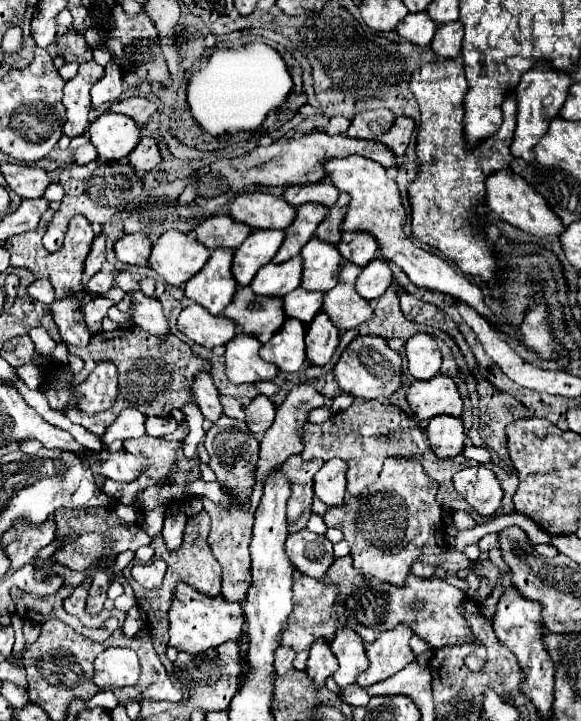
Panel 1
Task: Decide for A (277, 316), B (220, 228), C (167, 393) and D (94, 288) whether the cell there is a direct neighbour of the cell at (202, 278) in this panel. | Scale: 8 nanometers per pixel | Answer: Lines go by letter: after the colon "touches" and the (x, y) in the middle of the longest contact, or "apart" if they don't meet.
A: touches (231, 300)
B: touches (223, 247)
C: apart
D: apart

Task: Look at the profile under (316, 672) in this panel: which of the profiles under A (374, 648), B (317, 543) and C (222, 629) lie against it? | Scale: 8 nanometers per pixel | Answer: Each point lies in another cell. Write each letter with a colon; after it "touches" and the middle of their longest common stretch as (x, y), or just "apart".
A: apart
B: apart
C: apart

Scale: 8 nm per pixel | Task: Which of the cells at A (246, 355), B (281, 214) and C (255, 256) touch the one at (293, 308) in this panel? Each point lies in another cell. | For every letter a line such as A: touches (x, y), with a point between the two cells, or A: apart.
A: apart
B: apart
C: apart

